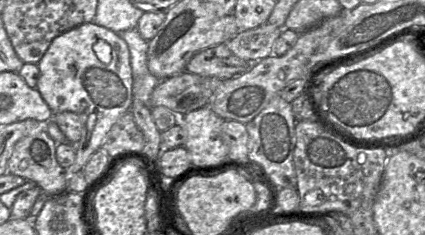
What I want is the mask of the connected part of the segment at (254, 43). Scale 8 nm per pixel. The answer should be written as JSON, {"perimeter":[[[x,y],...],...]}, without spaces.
{"perimeter":[[[266,22],[254,29],[240,30],[226,44],[237,57],[257,62],[272,55],[274,43],[283,29]]]}

